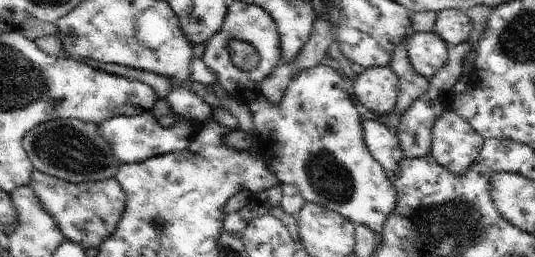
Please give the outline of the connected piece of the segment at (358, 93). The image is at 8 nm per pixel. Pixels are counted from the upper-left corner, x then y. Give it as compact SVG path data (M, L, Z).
M389 65L369 67L350 83L350 91L374 118L383 120L396 105L399 77Z

